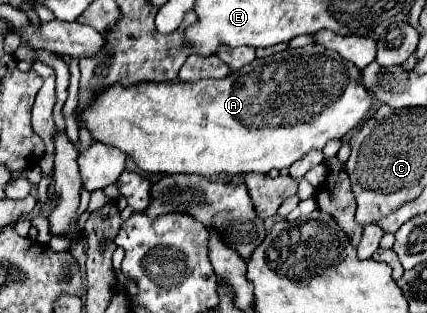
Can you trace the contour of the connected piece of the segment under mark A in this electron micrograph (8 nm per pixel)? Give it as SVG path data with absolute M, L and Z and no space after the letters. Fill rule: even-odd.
M306 45L300 49L286 49L270 57L258 57L224 79L202 79L196 83L140 83L128 89L112 85L82 113L82 121L98 141L94 141L88 151L78 155L80 175L88 191L104 189L106 185L118 181L126 169L128 155L146 173L198 173L212 177L220 173L244 175L288 169L310 151L322 151L328 141L344 139L362 123L370 107L372 93L364 87L360 69L352 61L340 57L336 51L324 49L322 45ZM118 139L122 143L130 143L130 147L116 145Z

